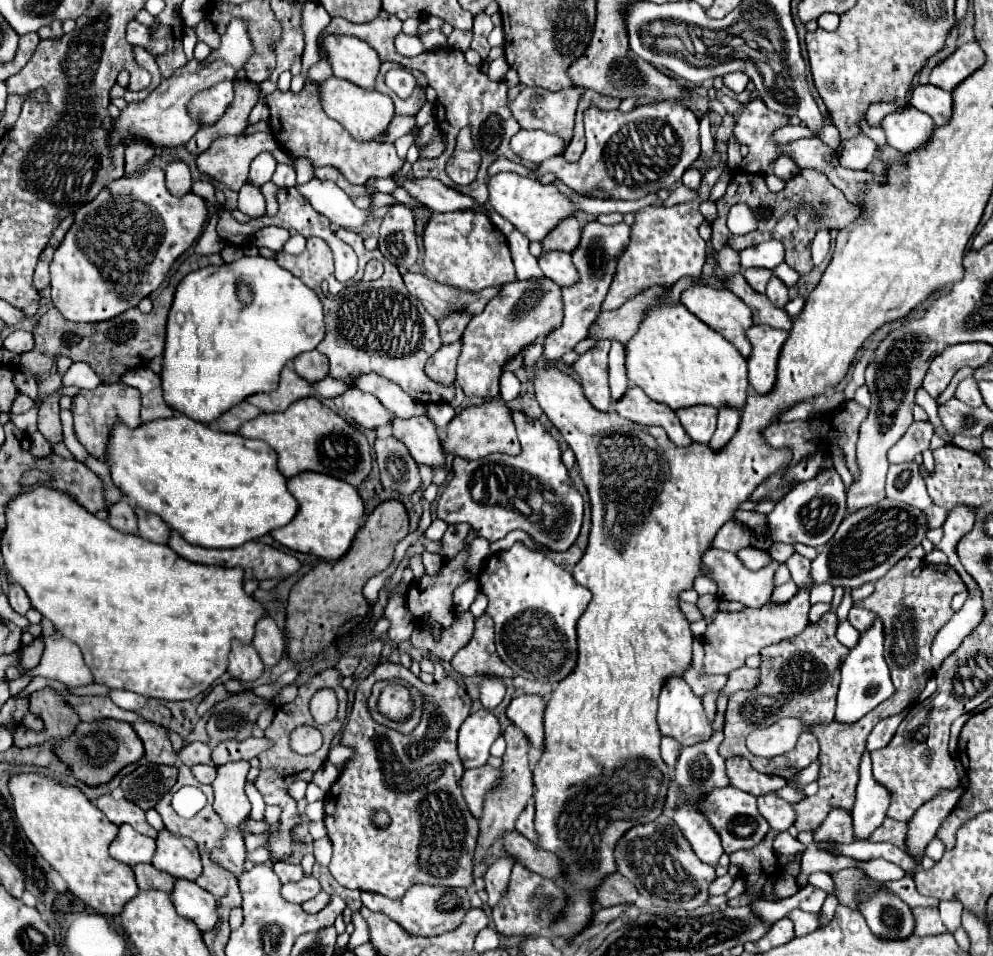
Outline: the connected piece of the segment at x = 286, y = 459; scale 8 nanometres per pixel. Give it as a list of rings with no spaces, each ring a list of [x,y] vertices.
[[[315,396],[293,402],[285,412],[263,412],[261,416],[247,420],[239,428],[239,434],[271,444],[271,448],[277,452],[277,468],[285,478],[311,470],[357,486],[371,472],[371,448],[367,438],[339,414],[323,406]]]

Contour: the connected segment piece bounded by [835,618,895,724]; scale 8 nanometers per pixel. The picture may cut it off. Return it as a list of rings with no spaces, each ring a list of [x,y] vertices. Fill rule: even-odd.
[[[877,618],[871,628],[861,632],[861,638],[855,648],[849,650],[847,658],[841,664],[841,686],[837,694],[837,712],[835,718],[845,724],[853,724],[871,712],[877,704],[887,700],[893,694],[893,682],[889,678],[889,668],[883,658],[883,624]]]

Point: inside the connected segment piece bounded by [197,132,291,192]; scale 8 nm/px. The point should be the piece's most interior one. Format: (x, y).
(227, 161)

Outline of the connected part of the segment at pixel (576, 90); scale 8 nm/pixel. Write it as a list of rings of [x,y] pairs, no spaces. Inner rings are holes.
[[[527,86],[519,92],[517,100],[513,100],[511,104],[511,112],[517,118],[517,122],[521,124],[521,128],[525,130],[545,130],[549,134],[557,134],[565,140],[565,146],[569,146],[569,140],[573,136],[573,116],[577,110],[577,102],[583,94],[581,86],[571,86],[571,88],[563,88],[561,92],[549,92],[545,88],[533,88]]]

